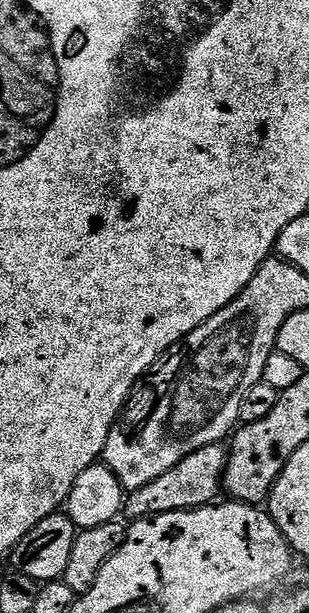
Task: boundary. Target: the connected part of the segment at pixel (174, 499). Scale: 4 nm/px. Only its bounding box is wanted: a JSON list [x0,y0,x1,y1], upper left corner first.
[124,444,227,519]

